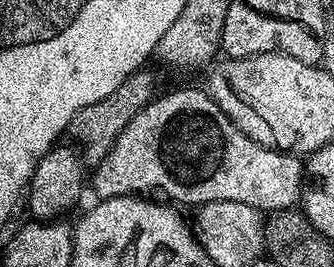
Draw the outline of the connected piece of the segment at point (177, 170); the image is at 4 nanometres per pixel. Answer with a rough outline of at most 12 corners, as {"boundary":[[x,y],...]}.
{"boundary":[[208,91],[150,100],[92,169],[98,201],[298,203],[303,164]]}

